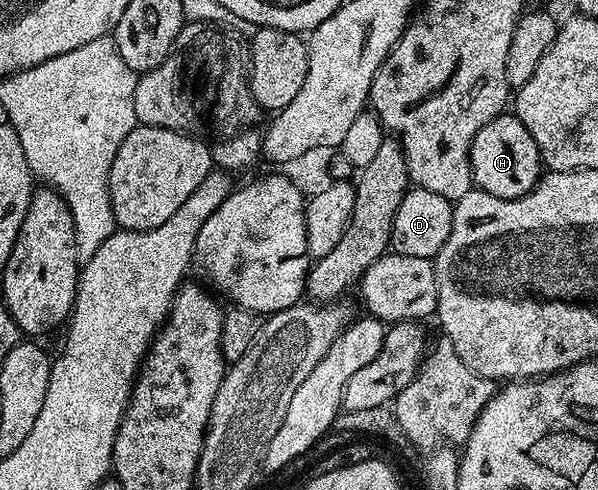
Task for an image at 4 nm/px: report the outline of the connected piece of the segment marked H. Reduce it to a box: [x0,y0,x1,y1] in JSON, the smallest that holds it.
[469,112,543,198]

